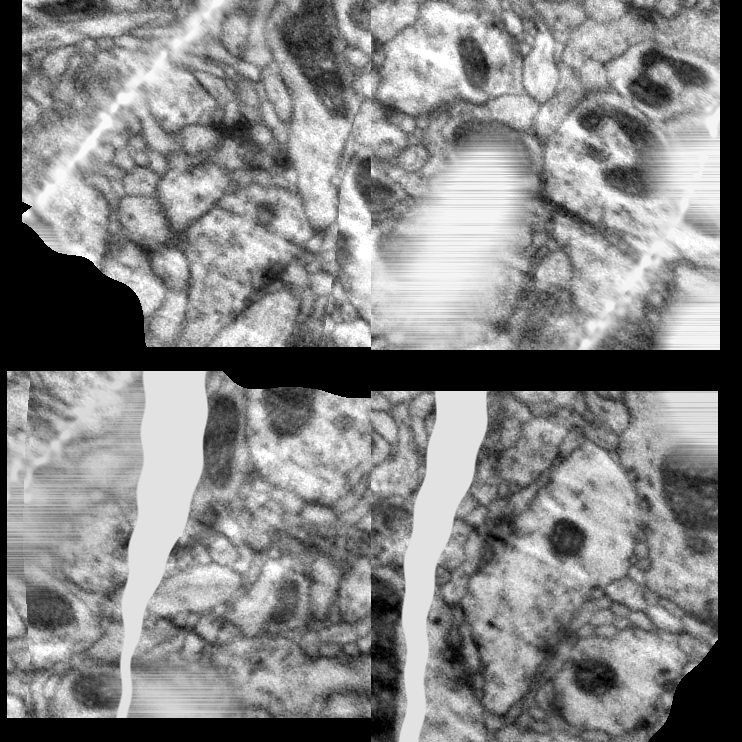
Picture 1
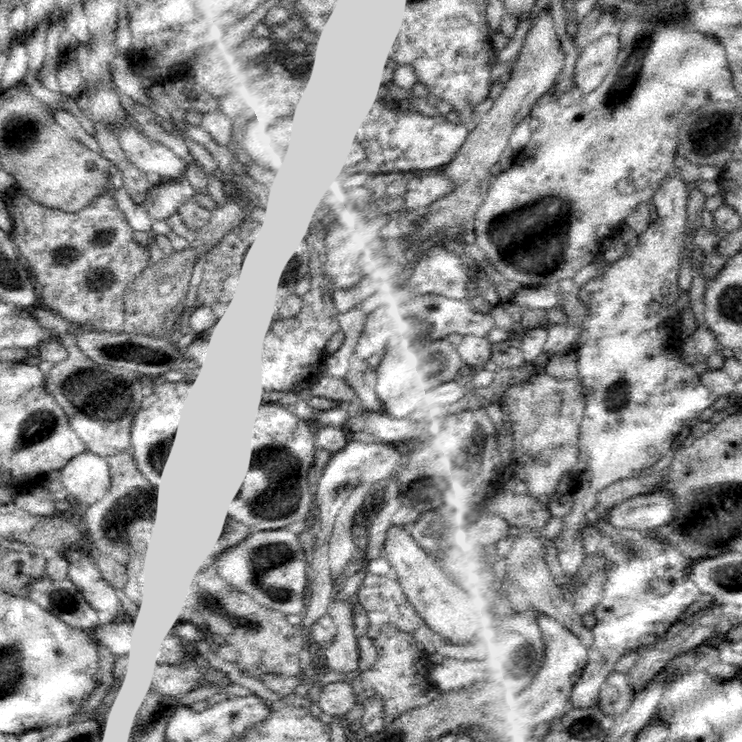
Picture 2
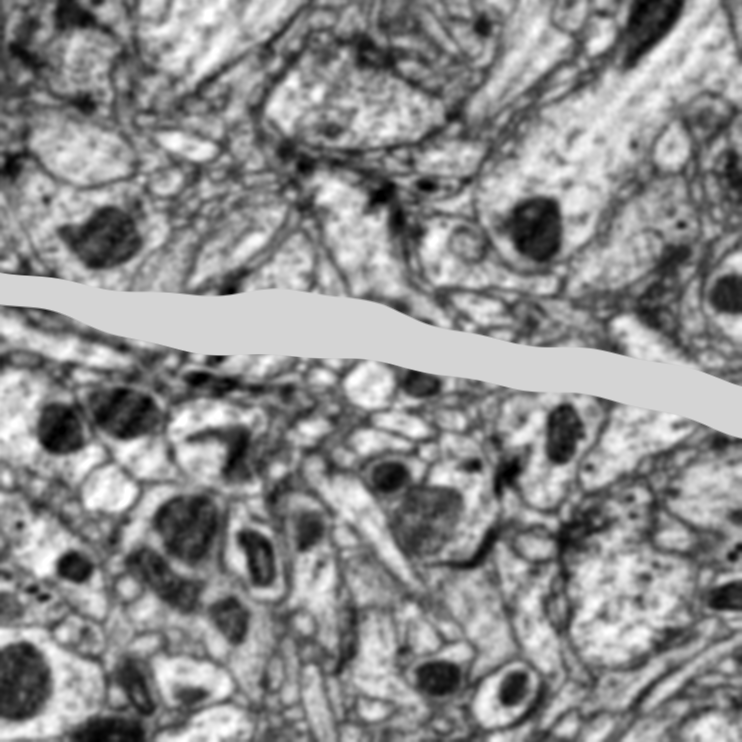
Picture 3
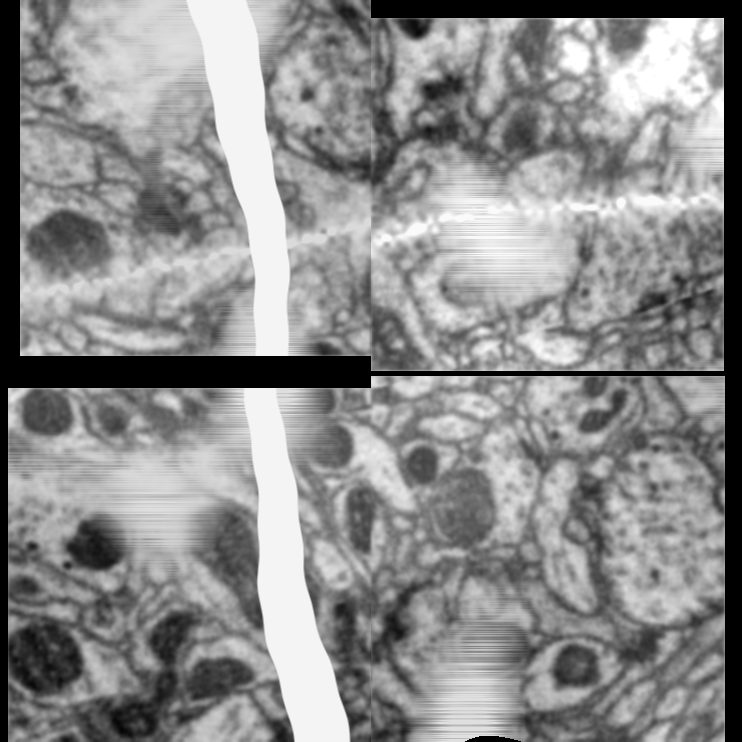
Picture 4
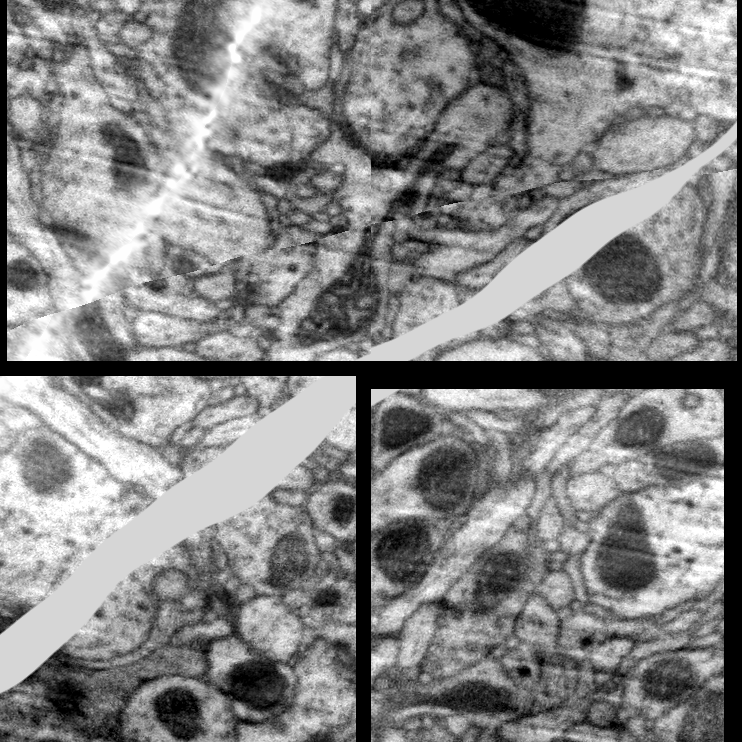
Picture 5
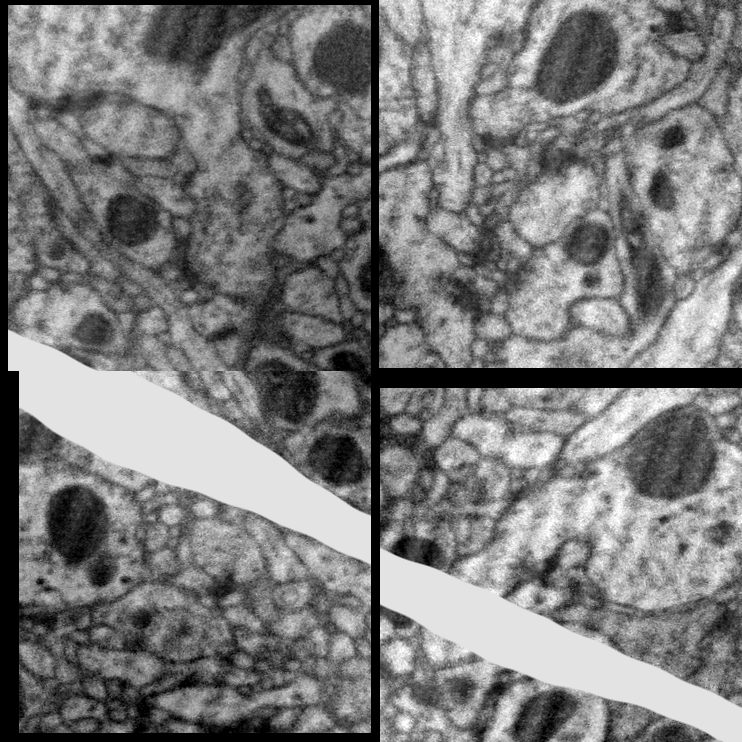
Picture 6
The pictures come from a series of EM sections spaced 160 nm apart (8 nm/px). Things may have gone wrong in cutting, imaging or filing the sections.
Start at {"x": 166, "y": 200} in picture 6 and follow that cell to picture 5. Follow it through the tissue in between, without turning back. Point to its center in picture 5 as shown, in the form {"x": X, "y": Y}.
{"x": 449, "y": 254}

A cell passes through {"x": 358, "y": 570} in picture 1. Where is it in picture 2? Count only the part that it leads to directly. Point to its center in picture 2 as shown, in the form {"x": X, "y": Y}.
{"x": 649, "y": 585}

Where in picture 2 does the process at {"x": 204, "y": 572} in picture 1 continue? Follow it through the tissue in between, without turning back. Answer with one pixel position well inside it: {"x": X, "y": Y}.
{"x": 440, "y": 602}

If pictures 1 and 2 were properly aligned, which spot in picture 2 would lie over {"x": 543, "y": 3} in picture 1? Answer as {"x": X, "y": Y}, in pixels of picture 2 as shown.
{"x": 49, "y": 541}

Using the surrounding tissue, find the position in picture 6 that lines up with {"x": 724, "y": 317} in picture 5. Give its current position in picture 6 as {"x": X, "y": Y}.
{"x": 28, "y": 266}

